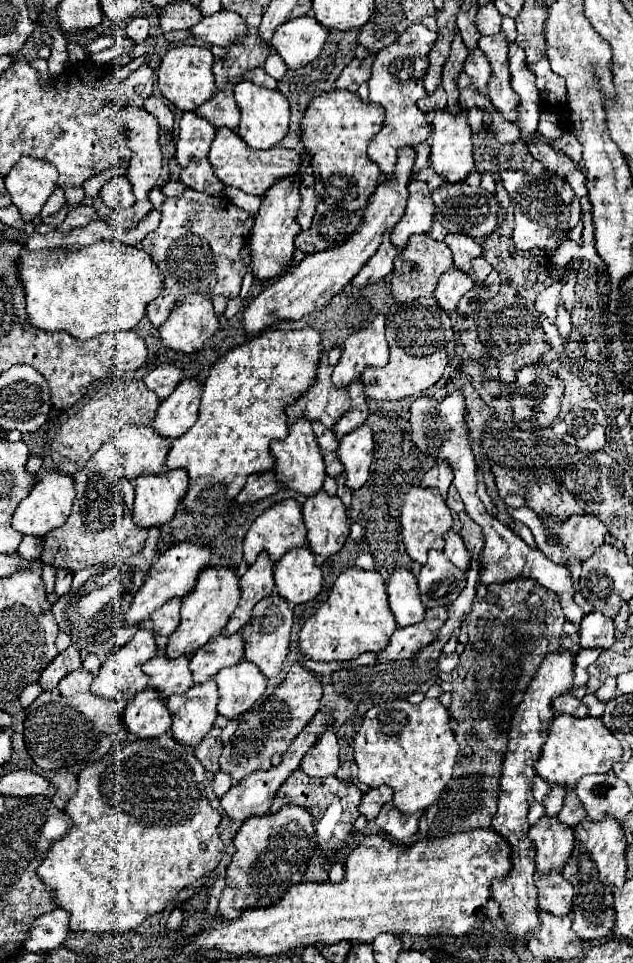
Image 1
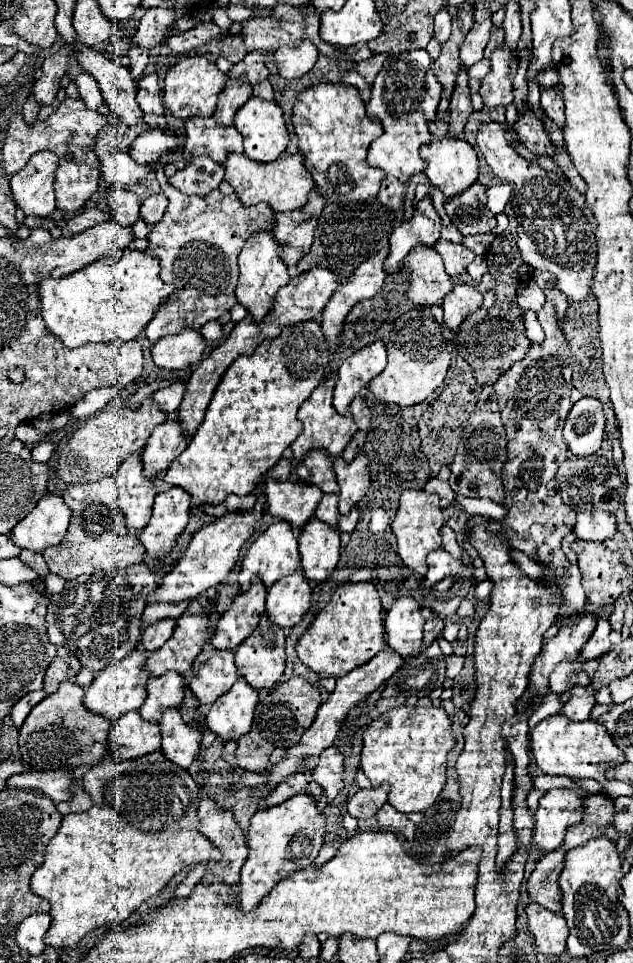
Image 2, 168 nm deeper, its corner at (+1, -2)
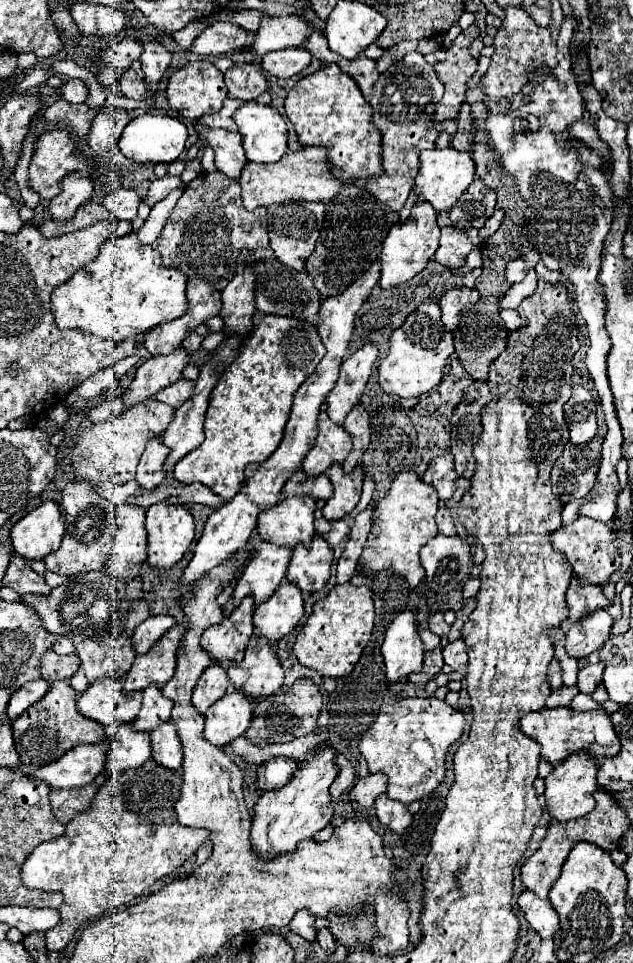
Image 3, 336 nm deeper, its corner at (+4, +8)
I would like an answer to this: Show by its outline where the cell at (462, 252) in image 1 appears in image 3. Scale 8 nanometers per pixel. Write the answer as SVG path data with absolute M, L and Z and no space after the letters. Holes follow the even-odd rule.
M443 227L435 261L449 269L459 269L465 265L465 257L469 255L471 249L473 249L473 243L461 229Z

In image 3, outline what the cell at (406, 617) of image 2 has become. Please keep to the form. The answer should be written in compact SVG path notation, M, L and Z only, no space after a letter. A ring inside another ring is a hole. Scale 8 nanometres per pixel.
M405 609L395 615L387 627L381 653L385 659L385 673L391 683L405 679L409 673L421 671L425 649L413 611Z

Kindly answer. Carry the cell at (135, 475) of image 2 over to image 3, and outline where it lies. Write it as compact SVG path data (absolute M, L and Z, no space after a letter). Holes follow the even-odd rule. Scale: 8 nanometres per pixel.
M141 505L117 507L117 529L113 555L107 559L107 571L113 579L127 581L127 599L137 599L141 593L141 563L147 559L145 509Z

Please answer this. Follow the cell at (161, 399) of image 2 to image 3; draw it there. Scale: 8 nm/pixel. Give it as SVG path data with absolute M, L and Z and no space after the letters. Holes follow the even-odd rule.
M185 379L175 381L173 385L161 389L161 393L157 393L155 399L163 401L163 403L167 403L167 405L177 409L179 405L183 405L193 395L193 385L195 385L193 381L185 381Z

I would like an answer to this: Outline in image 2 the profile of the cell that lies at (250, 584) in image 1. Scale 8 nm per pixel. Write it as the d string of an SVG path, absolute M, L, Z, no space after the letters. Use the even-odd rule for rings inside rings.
M252 583L252 587L248 589L248 593L240 593L234 601L232 601L232 607L222 615L220 623L218 623L218 629L214 631L212 635L212 647L214 649L236 649L260 623L260 615L264 613L264 599L266 599L266 587L258 583Z

